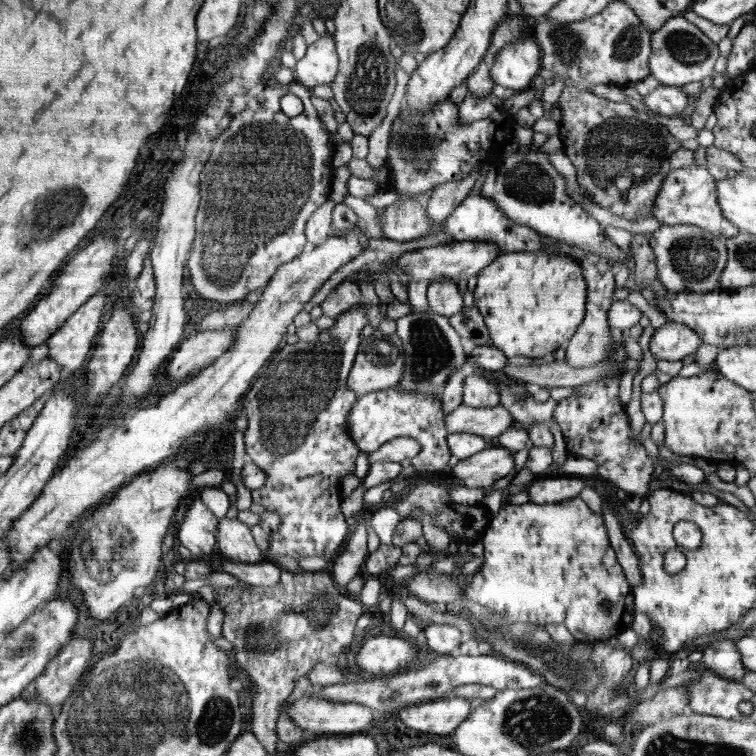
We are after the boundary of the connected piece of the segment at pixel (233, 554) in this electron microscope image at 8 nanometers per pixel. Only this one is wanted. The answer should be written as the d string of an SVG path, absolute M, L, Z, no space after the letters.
M227 516L219 518L216 552L241 563L260 564L264 560L248 524Z

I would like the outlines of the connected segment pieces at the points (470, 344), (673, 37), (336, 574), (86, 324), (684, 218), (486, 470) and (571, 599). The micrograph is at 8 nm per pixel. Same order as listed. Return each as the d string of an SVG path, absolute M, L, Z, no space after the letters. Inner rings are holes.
M476 305L463 306L456 314L448 317L448 322L459 334L462 346L468 353L476 346L491 345L490 332Z
M678 14L666 21L660 29L651 33L651 75L660 85L682 86L688 82L700 82L712 76L719 58L719 48L711 42L698 26Z
M358 523L354 526L345 549L334 558L332 576L339 586L346 586L356 575L363 572L363 566L369 556L367 539L366 528Z
M103 291L82 305L78 312L71 314L58 332L47 340L48 358L60 369L76 370L88 358L94 338L100 332L100 314L104 308Z
M698 164L668 171L668 175L664 177L664 182L655 199L653 216L662 225L692 224L692 226L700 226L700 228L704 228L704 230L724 240L742 232L728 218L724 218L724 214L720 210L720 204L717 203L714 177L708 172L707 166Z
M498 445L488 446L475 456L466 458L452 466L448 476L452 484L466 488L492 487L494 481L512 474L514 453Z
M579 496L556 504L514 505L505 500L479 539L484 544L484 563L472 574L472 580L464 589L466 598L488 606L506 623L530 621L544 626L564 623L574 640L585 644L618 637L632 624L634 602L630 584L610 546L605 522ZM604 600L610 602L610 607L604 607Z

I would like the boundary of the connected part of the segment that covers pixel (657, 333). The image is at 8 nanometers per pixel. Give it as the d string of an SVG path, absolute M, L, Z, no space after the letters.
M666 322L654 331L649 347L656 361L678 362L688 354L695 354L701 344L700 336L692 328L678 322Z

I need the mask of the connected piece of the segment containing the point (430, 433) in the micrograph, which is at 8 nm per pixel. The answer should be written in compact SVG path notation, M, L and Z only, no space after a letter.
M397 388L372 392L358 396L350 417L347 418L347 430L352 440L364 453L375 453L380 446L400 437L418 440L419 454L412 459L412 466L418 474L443 472L452 458L451 447L447 445L450 432L447 431L445 414L441 398L434 399L414 392L399 392Z

